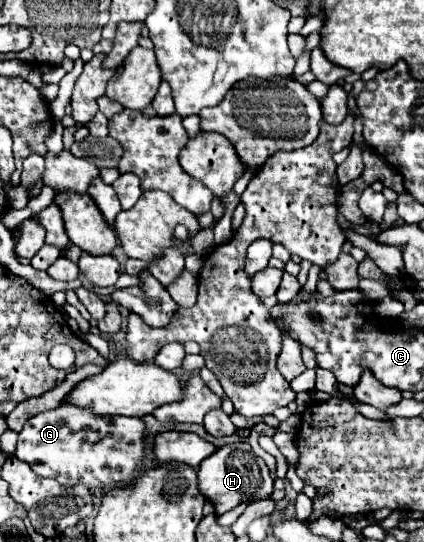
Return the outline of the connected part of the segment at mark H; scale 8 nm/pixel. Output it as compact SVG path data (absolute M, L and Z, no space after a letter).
M246 442L238 444L226 444L218 448L212 456L202 460L198 466L198 488L200 492L214 504L214 510L218 514L224 514L238 506L244 500L260 500L260 498L270 498L274 490L274 480L270 476L270 470L266 462L256 456Z

